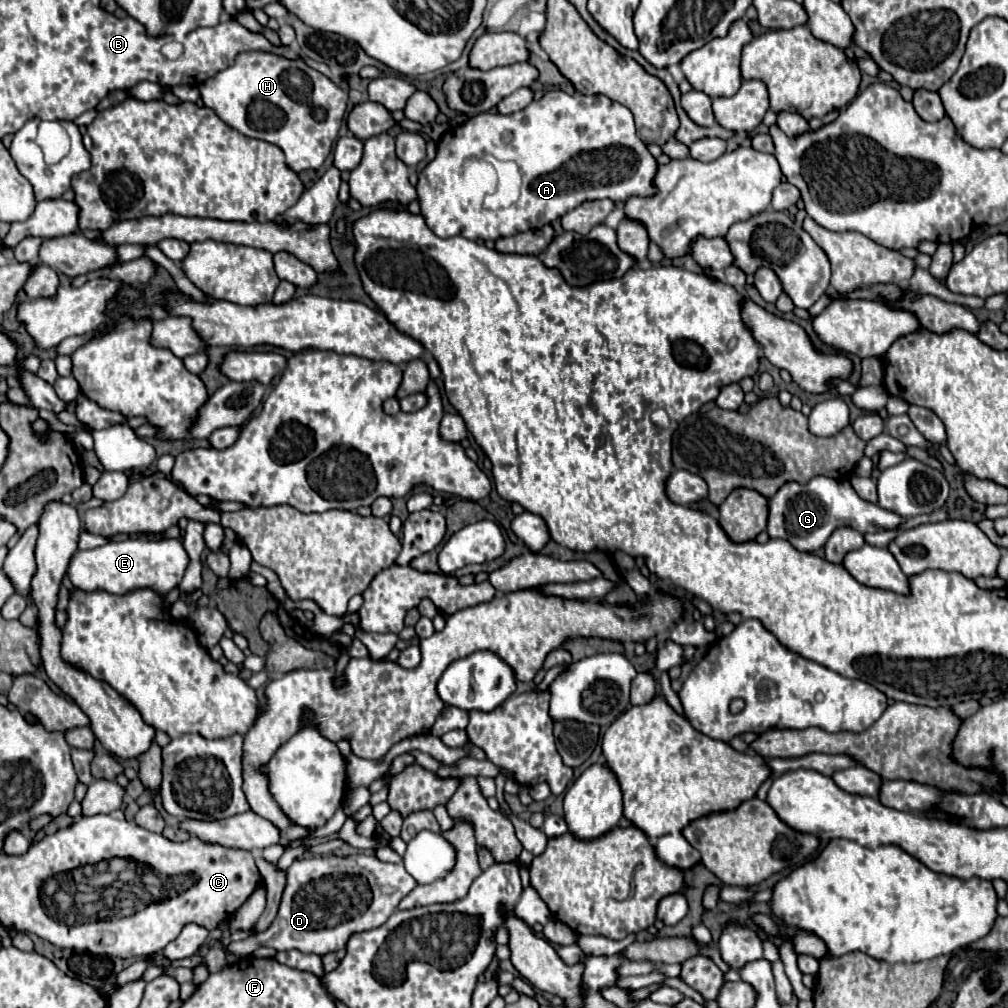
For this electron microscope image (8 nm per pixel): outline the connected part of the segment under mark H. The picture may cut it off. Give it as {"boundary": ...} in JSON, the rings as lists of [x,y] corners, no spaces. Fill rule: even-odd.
{"boundary":[[[251,51],[237,55],[235,65],[227,67],[225,71],[217,73],[209,81],[199,85],[201,99],[207,107],[215,109],[215,113],[233,129],[239,133],[267,141],[271,145],[277,145],[287,155],[287,167],[295,173],[301,173],[305,169],[317,169],[323,165],[325,157],[331,151],[333,141],[337,139],[341,119],[347,111],[347,93],[335,85],[331,79],[327,79],[323,73],[311,69],[303,61],[287,61],[281,57],[275,57],[271,53]]]}

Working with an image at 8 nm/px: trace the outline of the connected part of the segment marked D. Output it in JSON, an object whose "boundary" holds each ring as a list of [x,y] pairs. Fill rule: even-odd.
{"boundary":[[[349,855],[349,857],[321,857],[321,859],[297,859],[287,869],[287,887],[283,891],[281,907],[275,921],[267,931],[257,933],[243,941],[233,941],[231,951],[239,957],[251,955],[257,947],[271,947],[275,951],[297,949],[301,953],[327,955],[347,947],[347,941],[353,933],[369,931],[383,925],[389,915],[397,909],[401,899],[413,891],[419,883],[405,871],[403,863],[383,863],[377,857],[369,855]]]}

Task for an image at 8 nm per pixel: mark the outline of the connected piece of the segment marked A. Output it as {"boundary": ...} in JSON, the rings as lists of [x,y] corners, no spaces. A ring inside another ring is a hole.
{"boundary":[[[557,89],[545,93],[539,101],[533,101],[523,111],[511,115],[479,113],[467,123],[447,131],[437,145],[435,159],[421,169],[415,189],[419,195],[421,215],[437,237],[463,235],[471,241],[495,241],[499,237],[511,237],[549,225],[583,201],[605,197],[625,201],[633,195],[649,197],[655,193],[651,185],[655,171],[657,163],[647,151],[645,143],[637,137],[633,113],[625,105],[611,101],[605,95],[567,95],[565,91]],[[609,147],[625,147],[633,153],[605,153],[603,185],[603,153],[597,151],[605,151]]]}

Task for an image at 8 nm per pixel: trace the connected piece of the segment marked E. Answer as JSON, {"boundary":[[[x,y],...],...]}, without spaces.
{"boundary":[[[123,539],[111,541],[89,551],[77,551],[69,565],[69,579],[81,591],[107,591],[111,595],[127,595],[137,589],[151,589],[157,595],[167,595],[175,589],[189,565],[189,555],[179,539],[145,541]]]}

